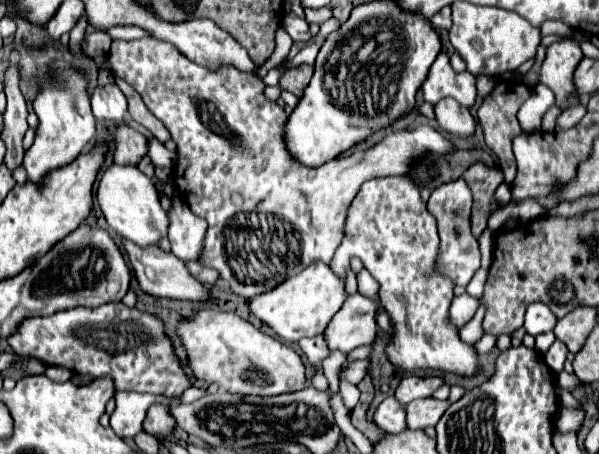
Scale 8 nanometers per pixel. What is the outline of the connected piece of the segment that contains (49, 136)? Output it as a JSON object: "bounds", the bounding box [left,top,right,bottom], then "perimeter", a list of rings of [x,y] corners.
{"bounds":[23,62,95,188],"perimeter":[[[55,62],[53,68],[53,78],[43,84],[43,90],[37,94],[33,102],[33,110],[39,116],[39,126],[35,142],[23,158],[23,166],[27,170],[29,180],[39,188],[45,184],[45,178],[53,170],[71,164],[71,160],[75,160],[75,156],[79,156],[85,150],[85,146],[91,142],[95,134],[95,118],[91,114],[89,96],[85,92],[85,74],[73,70],[65,62]]]}

